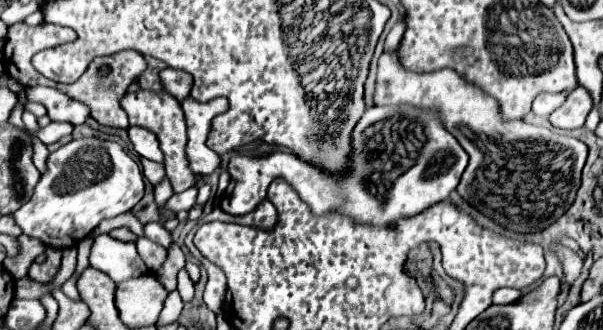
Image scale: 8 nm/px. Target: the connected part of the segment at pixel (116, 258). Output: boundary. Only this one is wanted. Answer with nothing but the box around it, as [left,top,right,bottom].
[89,234,148,282]

